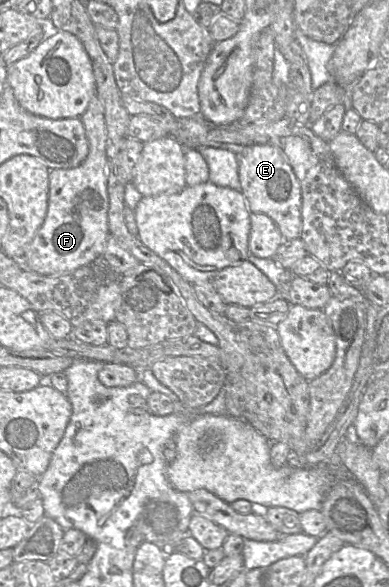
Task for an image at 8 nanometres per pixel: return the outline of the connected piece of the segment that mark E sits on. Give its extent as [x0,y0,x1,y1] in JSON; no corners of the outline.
[238,143,301,240]

